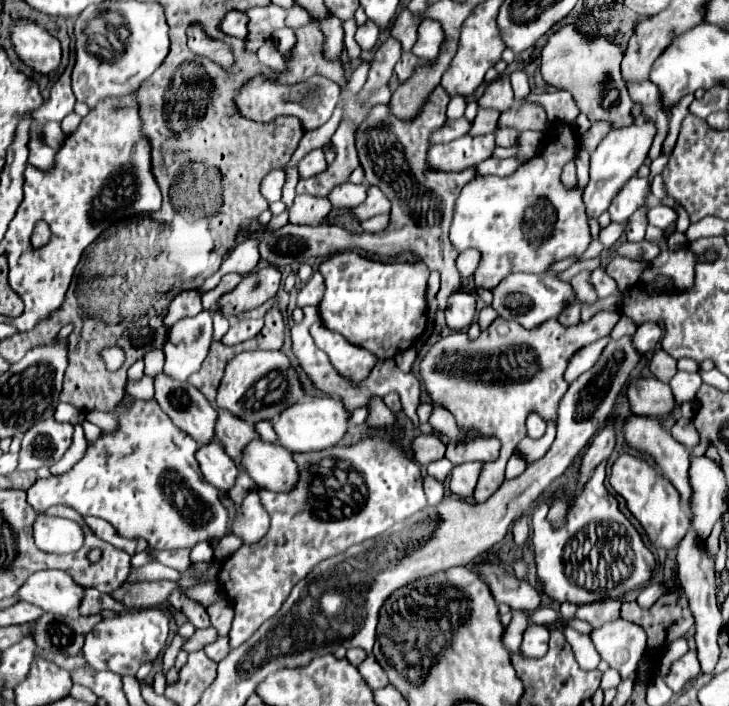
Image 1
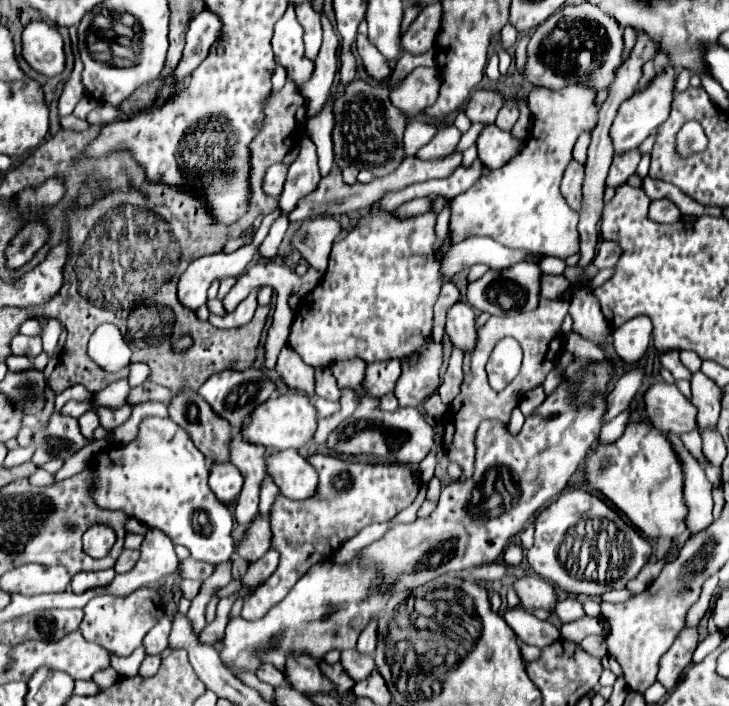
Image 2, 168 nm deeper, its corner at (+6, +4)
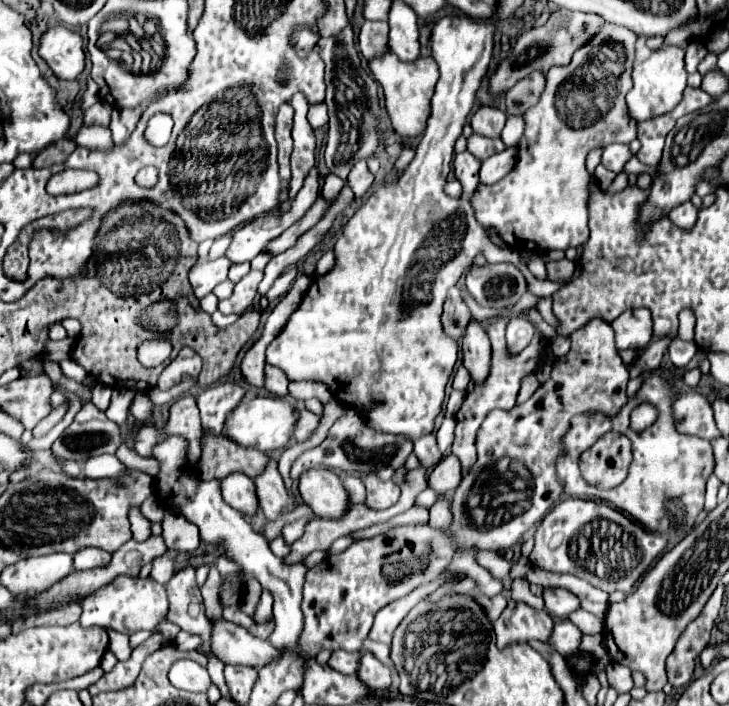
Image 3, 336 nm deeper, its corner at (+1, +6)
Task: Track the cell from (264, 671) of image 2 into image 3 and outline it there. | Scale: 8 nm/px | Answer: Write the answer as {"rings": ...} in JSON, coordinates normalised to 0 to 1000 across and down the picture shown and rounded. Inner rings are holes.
{"rings":[[[310,878],[294,881],[291,887],[291,918],[307,941],[357,946],[384,932],[384,924],[376,921],[370,909],[343,901],[332,887],[324,887]]]}

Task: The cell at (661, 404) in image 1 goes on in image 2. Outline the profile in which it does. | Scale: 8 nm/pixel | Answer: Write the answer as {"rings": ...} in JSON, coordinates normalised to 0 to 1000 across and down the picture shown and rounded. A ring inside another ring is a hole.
{"rings":[[[896,544],[885,558],[885,578],[896,603],[912,615],[937,615],[956,606],[956,578],[926,544]]]}

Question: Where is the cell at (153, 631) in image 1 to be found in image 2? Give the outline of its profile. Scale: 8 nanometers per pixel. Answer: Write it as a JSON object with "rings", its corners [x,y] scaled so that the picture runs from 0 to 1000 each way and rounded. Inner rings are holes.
{"rings":[[[191,833],[174,844],[128,844],[117,861],[117,873],[108,887],[117,907],[139,912],[150,924],[158,924],[163,929],[177,929],[188,915],[193,915],[199,898],[215,884],[215,878],[224,873],[226,861],[221,853],[221,844],[207,833]]]}

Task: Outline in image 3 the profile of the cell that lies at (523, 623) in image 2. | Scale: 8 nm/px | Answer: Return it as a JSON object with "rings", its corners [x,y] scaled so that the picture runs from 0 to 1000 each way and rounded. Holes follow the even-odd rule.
{"rings":[[[697,850],[694,864],[678,881],[683,915],[727,907],[754,912],[754,892],[760,892],[760,878],[749,864],[733,864],[722,853],[705,850]]]}

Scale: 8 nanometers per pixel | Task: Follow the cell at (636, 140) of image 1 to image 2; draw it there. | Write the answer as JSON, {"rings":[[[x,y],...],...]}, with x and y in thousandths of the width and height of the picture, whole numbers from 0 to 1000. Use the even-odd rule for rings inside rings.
{"rings":[[[915,93],[898,105],[898,110],[882,125],[871,127],[866,139],[860,139],[844,164],[844,173],[838,178],[838,195],[841,195],[841,210],[846,218],[871,212],[896,184],[909,176],[920,159],[920,144],[923,144],[923,127],[926,127],[926,96]]]}

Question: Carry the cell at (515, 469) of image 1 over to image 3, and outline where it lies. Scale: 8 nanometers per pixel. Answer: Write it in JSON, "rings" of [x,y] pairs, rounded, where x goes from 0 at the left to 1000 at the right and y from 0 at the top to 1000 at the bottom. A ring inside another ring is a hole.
{"rings":[[[730,530],[730,533],[722,533],[719,538],[716,538],[716,550],[713,550],[713,558],[711,558],[711,567],[719,567],[719,564],[727,564],[730,558],[733,558],[733,552],[738,550],[741,544],[738,544],[738,538],[735,538],[735,533]]]}

